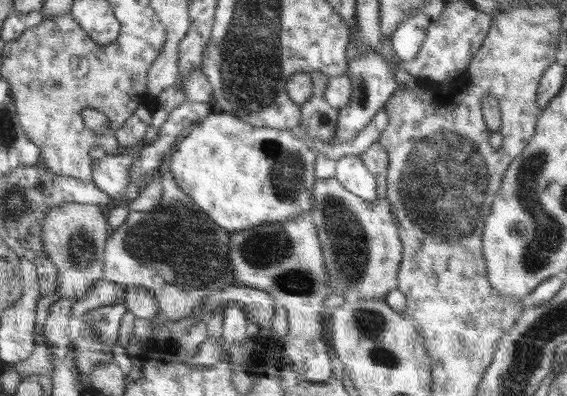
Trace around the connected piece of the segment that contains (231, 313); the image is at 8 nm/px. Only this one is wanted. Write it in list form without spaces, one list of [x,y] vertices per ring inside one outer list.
[[[235,302],[226,303],[223,313],[222,342],[227,345],[240,345],[262,333],[255,321],[245,314],[244,309]]]

